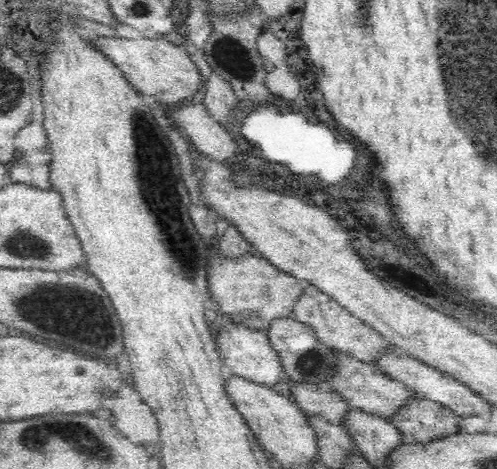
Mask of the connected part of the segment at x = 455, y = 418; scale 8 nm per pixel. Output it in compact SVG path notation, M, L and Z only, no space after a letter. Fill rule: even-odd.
M410 397L406 403L396 410L392 410L392 414L390 414L389 420L398 429L400 440L404 442L428 442L432 438L456 433L456 424L461 424L459 415L436 402Z

